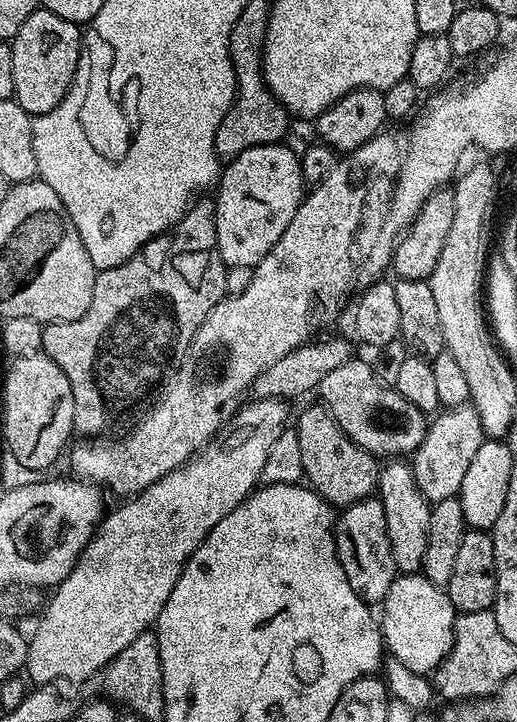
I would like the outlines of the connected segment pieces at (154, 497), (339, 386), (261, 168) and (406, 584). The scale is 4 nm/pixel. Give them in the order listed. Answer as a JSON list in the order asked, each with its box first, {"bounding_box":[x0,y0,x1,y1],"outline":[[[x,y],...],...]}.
[{"bounding_box":[26,398,289,686],"outline":[[[256,398],[252,402],[253,404],[245,403],[243,406],[237,407],[224,427],[187,464],[184,464],[181,468],[175,468],[173,472],[166,474],[158,482],[154,482],[146,490],[142,490],[137,496],[133,496],[127,502],[121,503],[124,504],[121,508],[116,508],[113,512],[111,509],[104,519],[100,521],[100,527],[97,528],[96,535],[84,547],[84,552],[78,558],[74,570],[70,570],[67,578],[57,584],[54,591],[49,595],[53,596],[49,598],[48,605],[45,606],[44,613],[41,614],[40,621],[37,622],[32,636],[30,632],[26,676],[33,685],[52,686],[55,685],[55,680],[84,680],[87,676],[95,677],[100,669],[108,665],[115,656],[122,654],[122,650],[126,650],[126,646],[130,646],[130,642],[134,642],[134,638],[138,638],[155,625],[162,606],[166,606],[166,598],[170,598],[170,590],[174,590],[174,582],[178,582],[178,578],[182,574],[184,563],[192,557],[194,550],[198,550],[200,543],[208,537],[208,532],[214,530],[214,526],[218,526],[218,522],[222,522],[222,518],[226,518],[226,514],[230,514],[230,510],[234,510],[240,505],[261,483],[267,451],[270,450],[270,446],[274,445],[278,436],[282,434],[289,423],[288,408],[286,406],[288,404],[283,399]]]},{"bounding_box":[318,358,429,458],"outline":[[[353,358],[345,365],[335,367],[323,378],[318,387],[319,399],[328,413],[342,426],[342,430],[362,450],[377,458],[396,458],[405,452],[411,454],[426,438],[429,417],[414,402],[402,398],[395,387],[383,384],[377,378],[375,367],[359,358]]]},{"bounding_box":[214,143,306,269],"outline":[[[287,143],[255,144],[253,148],[242,150],[233,160],[227,161],[221,171],[218,187],[214,192],[216,201],[216,245],[225,268],[246,266],[253,269],[282,238],[282,230],[290,226],[290,218],[298,210],[306,195],[306,181],[300,169],[300,158],[297,149],[287,148]]]},{"bounding_box":[378,574,457,674],"outline":[[[400,574],[390,586],[386,598],[382,601],[384,617],[379,617],[378,623],[384,638],[387,655],[396,659],[415,672],[425,674],[435,673],[436,667],[448,657],[454,642],[454,626],[457,610],[450,602],[447,591],[441,585],[430,582],[423,574]]]}]

